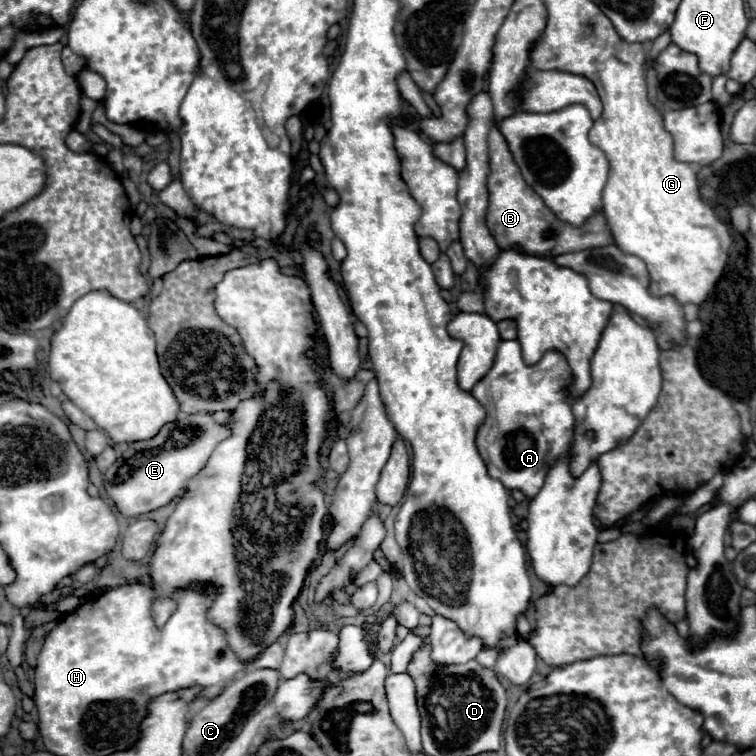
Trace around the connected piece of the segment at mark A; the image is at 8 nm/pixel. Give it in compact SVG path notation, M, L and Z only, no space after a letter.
M502 340L492 370L472 388L472 396L486 408L486 418L476 434L478 452L488 466L488 474L508 490L518 488L534 498L548 470L570 448L574 418L568 386L572 380L564 354L550 350L538 364L530 366L522 358L518 340Z

